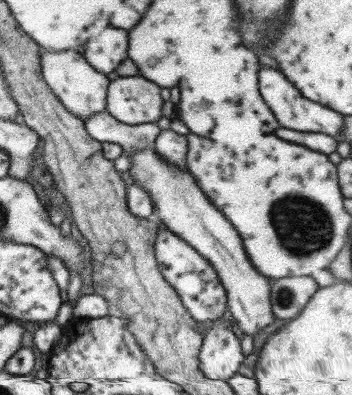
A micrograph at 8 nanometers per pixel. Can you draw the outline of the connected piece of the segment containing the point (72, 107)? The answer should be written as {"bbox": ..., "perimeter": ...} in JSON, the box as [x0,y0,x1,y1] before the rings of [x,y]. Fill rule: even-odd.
{"bbox":[40,49,110,120],"perimeter":[[[42,49],[40,64],[42,64],[42,77],[69,113],[84,120],[107,111],[106,95],[110,80],[107,75],[96,71],[86,61],[85,56],[77,50],[48,51]]]}

